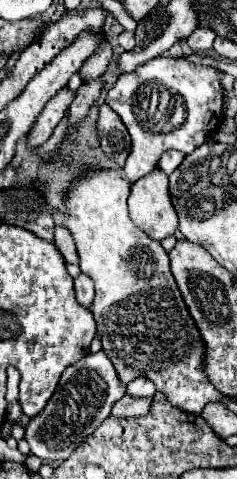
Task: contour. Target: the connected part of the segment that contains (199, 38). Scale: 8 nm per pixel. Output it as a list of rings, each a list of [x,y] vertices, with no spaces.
[[[198,28],[186,42],[192,48],[192,52],[202,54],[202,52],[208,52],[212,48],[214,38],[216,38],[216,34],[210,28]]]

